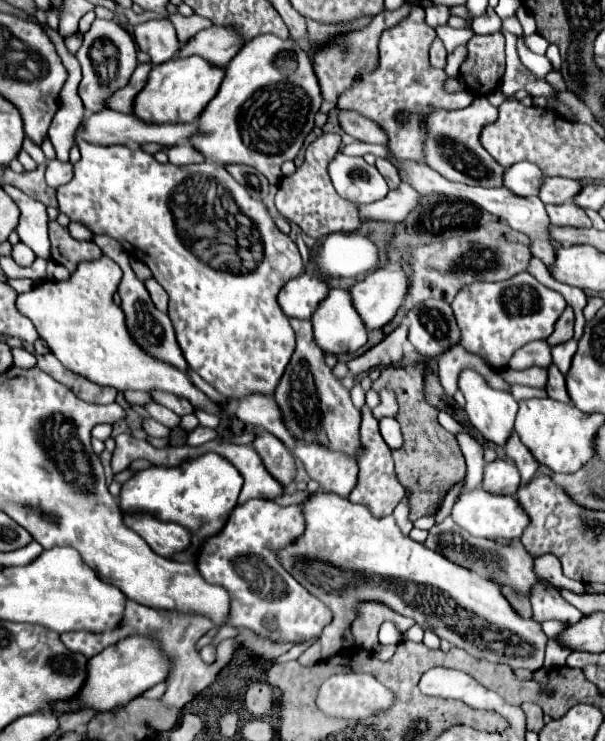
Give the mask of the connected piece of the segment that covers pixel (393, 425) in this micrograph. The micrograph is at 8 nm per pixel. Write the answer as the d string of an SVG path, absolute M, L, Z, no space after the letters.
M383 418L379 420L379 428L381 428L381 436L387 442L387 446L391 450L397 450L403 446L403 434L399 428L399 422L395 418Z

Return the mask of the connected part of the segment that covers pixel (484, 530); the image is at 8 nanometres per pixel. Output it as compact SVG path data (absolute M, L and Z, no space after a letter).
M475 488L471 492L465 492L453 506L451 518L465 528L469 534L473 536L481 536L481 538L521 538L523 530L529 526L529 516L525 514L525 510L519 506L517 498L513 496L499 496L499 494L491 494L483 488Z

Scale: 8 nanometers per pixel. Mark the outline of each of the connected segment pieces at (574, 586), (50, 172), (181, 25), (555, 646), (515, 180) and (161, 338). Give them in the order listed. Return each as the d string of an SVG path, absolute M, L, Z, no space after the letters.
M545 554L545 556L539 556L535 558L533 562L533 572L541 578L545 578L549 584L556 588L565 588L575 592L575 594L585 594L585 586L577 580L571 580L567 578L563 572L561 572L561 563L557 556L553 554Z
M51 160L47 164L47 172L45 172L45 180L49 186L59 188L61 184L67 184L73 178L73 164L71 162L59 162L59 160Z
M169 14L169 20L171 20L171 24L177 30L177 38L179 38L181 46L187 44L199 30L205 30L205 28L211 26L211 20L201 18L201 16L195 16L195 14L189 16L189 18L185 18L181 14Z
M549 638L547 652L545 652L545 668L547 670L551 670L551 668L563 668L569 654L571 654L569 646L561 644L559 638Z
M519 162L507 168L503 184L519 196L537 196L543 184L543 172L537 168L537 164Z
M95 236L93 242L101 248L101 252L105 256L109 256L111 260L115 260L121 266L121 270L123 270L123 280L119 284L121 308L123 308L123 312L127 316L127 326L129 326L129 332L135 338L135 342L139 342L141 348L147 348L147 352L151 352L153 356L159 356L159 358L167 360L169 364L175 364L175 368L185 370L187 368L187 362L181 356L181 348L179 348L179 344L175 340L175 330L171 326L171 320L169 320L167 314L159 312L155 308L155 304L151 304L151 298L149 298L149 292L147 292L145 284L135 276L135 272L129 266L129 254L123 252L123 248L117 244L117 240L113 240L109 236Z

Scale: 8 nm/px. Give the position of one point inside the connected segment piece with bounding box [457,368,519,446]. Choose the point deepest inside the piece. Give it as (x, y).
(492, 412)

